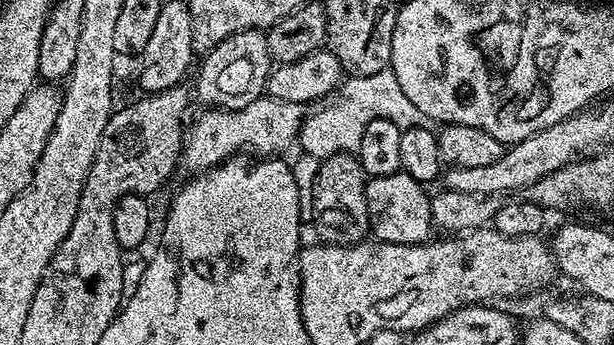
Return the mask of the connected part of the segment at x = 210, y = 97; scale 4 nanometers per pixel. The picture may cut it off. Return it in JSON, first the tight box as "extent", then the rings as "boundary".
{"extent":[196,30,273,110],"boundary":[[[240,30],[234,36],[226,36],[222,44],[207,51],[199,59],[196,74],[196,94],[208,108],[241,110],[246,104],[265,97],[268,74],[273,68],[267,33],[258,30]]]}

